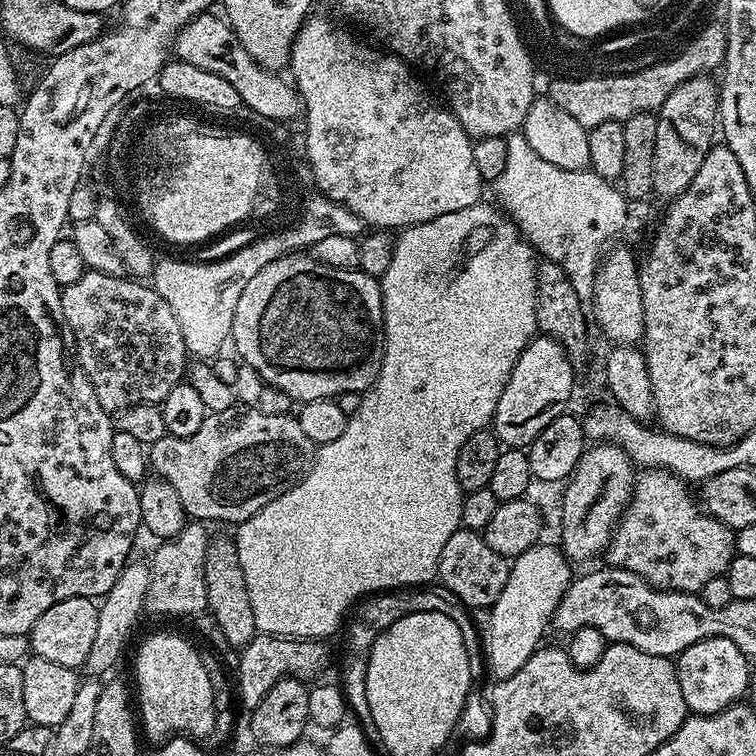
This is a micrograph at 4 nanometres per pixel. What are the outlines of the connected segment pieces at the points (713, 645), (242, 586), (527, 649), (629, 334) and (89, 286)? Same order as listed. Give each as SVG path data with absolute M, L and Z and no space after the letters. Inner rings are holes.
M721 636L699 640L680 653L675 663L676 673L689 711L695 715L708 715L721 712L739 701L748 686L748 664L750 662L745 653L730 639Z
M213 535L206 550L206 598L208 612L218 622L222 634L226 634L229 649L244 648L258 634L254 622L254 609L250 606L250 590L246 590L246 574L242 574L242 562L238 562L238 546L231 535Z
M538 542L522 554L518 554L511 561L506 586L502 586L502 594L498 594L498 602L494 602L488 616L488 633L485 631L482 636L484 646L484 659L486 661L487 675L493 676L493 681L499 682L510 678L510 674L516 674L541 647L544 631L552 624L552 615L558 610L562 598L566 594L568 585L574 579L573 565L567 556L555 543L544 544Z
M612 246L605 251L600 269L596 271L594 294L590 310L594 322L604 331L604 336L613 345L639 345L644 339L644 311L642 310L642 286L640 285L640 264L638 256L628 248ZM596 314L596 316L595 316Z
M86 270L78 282L63 285L60 301L64 325L72 333L76 361L82 366L86 378L90 378L98 402L102 402L110 414L122 413L139 404L159 406L164 403L166 394L185 379L190 357L182 329L178 327L178 318L174 318L174 310L166 306L166 298L147 283L127 275L111 276Z

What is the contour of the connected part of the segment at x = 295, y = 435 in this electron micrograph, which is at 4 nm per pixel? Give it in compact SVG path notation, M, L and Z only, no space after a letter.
M234 406L230 410L209 412L204 417L198 434L189 436L164 435L148 448L148 463L159 479L170 482L182 498L185 517L196 522L225 520L231 526L239 526L250 519L262 506L274 498L286 494L312 467L317 445L306 438L302 426L298 426L295 415L259 412L256 406Z

